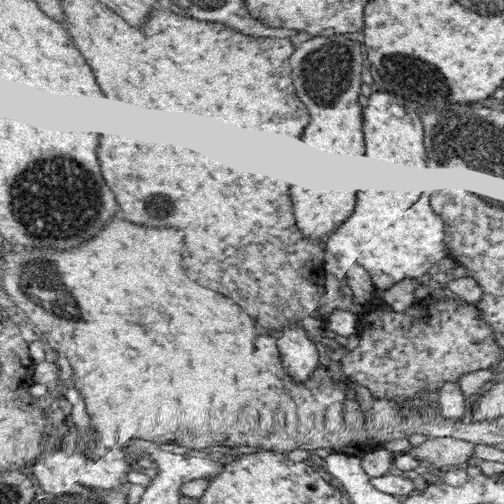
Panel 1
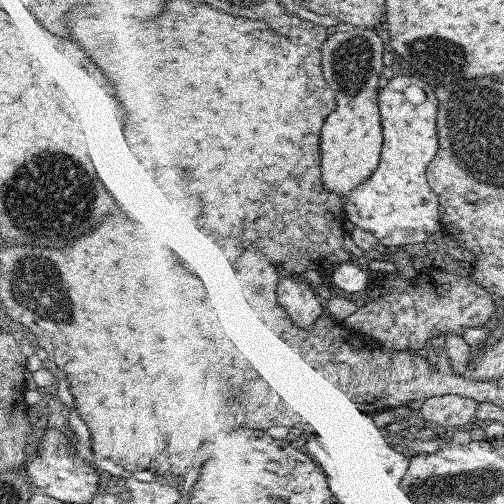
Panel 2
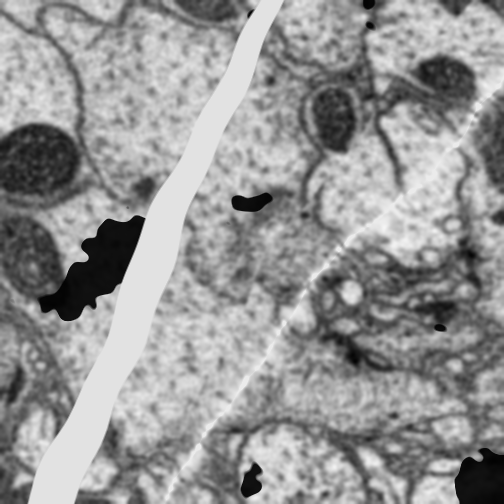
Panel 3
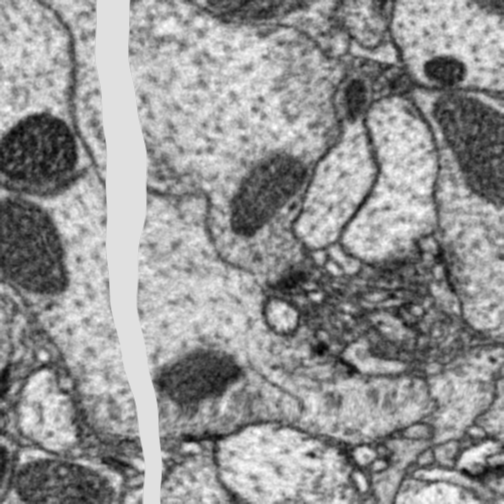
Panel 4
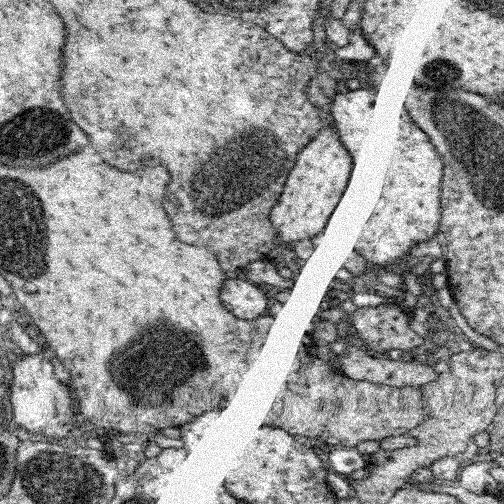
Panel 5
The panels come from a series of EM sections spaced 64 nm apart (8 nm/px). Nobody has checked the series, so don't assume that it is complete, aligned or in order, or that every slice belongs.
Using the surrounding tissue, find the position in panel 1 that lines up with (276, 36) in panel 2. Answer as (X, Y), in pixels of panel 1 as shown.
(249, 30)

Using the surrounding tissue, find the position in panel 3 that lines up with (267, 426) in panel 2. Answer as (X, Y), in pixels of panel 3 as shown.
(305, 426)

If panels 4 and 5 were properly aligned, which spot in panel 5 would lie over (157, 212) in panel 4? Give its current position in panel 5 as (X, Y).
(116, 192)

